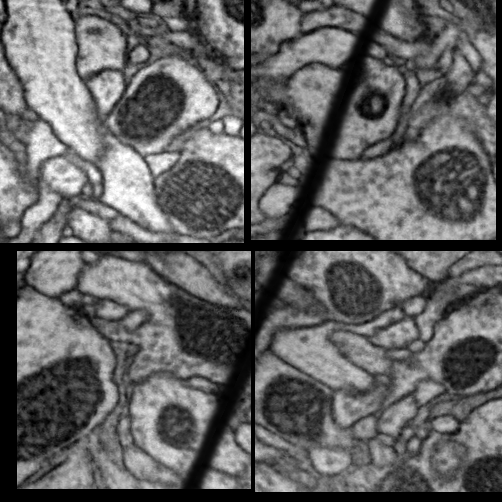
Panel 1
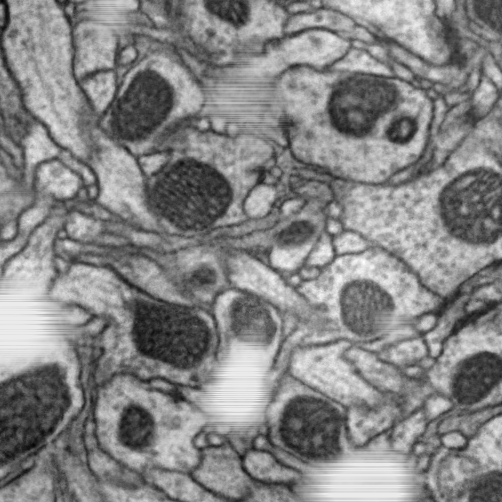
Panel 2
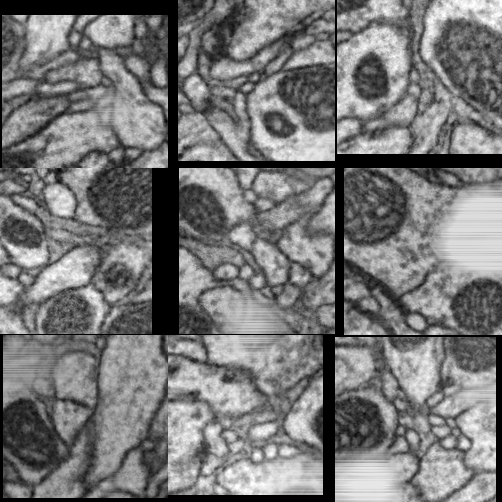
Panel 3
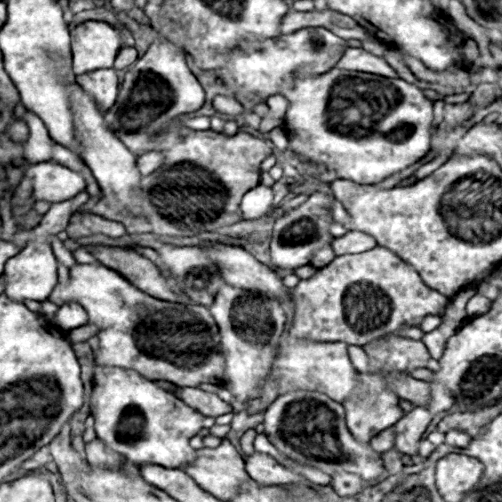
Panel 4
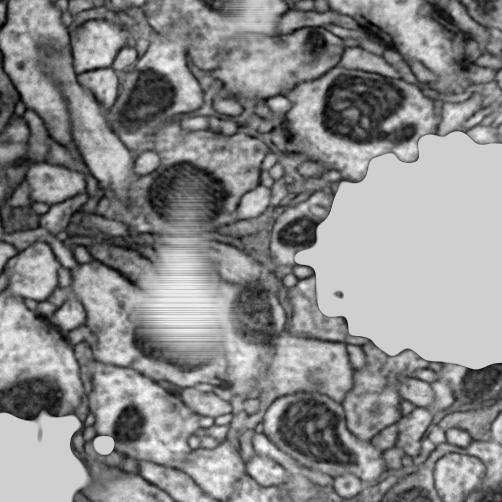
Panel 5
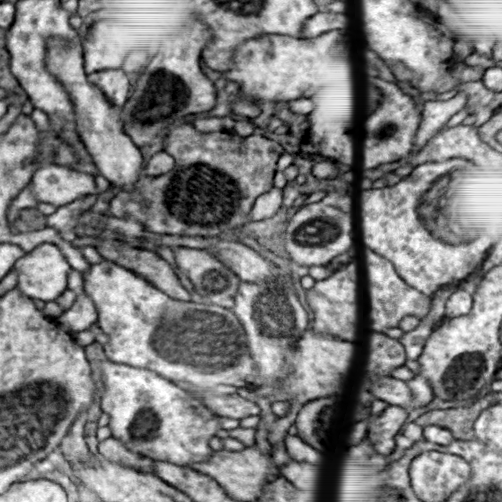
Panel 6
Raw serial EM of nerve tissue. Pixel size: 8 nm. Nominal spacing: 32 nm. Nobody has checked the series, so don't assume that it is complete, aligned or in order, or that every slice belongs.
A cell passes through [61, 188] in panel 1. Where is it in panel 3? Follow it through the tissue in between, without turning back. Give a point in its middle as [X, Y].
[115, 29]

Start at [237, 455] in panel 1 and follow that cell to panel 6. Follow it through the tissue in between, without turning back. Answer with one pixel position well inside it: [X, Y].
[240, 474]

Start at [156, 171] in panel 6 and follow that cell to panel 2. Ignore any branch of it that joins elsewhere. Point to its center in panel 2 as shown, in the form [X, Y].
[151, 163]

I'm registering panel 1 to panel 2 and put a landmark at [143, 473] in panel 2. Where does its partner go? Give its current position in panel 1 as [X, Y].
[180, 470]

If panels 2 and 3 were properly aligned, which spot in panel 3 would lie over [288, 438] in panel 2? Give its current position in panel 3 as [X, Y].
[374, 440]

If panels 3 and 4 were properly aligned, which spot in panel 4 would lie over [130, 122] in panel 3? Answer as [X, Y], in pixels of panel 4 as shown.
[38, 275]

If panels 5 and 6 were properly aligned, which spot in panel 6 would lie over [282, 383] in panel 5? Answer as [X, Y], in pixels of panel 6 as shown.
[312, 385]

